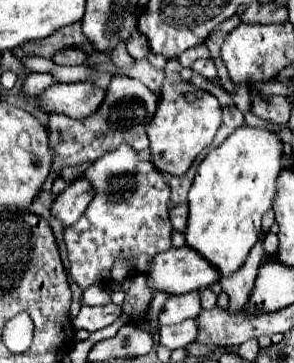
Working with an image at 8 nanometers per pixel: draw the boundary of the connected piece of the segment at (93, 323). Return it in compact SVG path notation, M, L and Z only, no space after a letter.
M108 304L108 306L82 306L78 316L72 320L76 330L88 330L96 332L106 326L110 326L120 314L120 306Z

